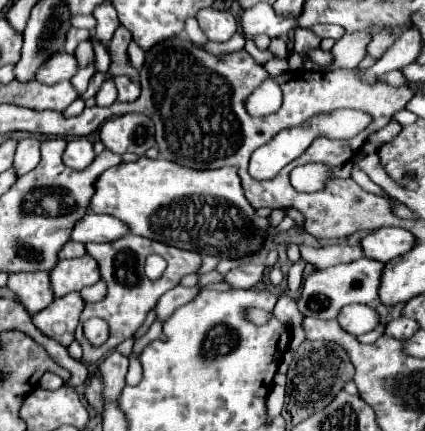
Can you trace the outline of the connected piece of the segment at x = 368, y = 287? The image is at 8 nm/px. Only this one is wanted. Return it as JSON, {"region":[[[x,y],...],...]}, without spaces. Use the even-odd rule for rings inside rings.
{"region":[[[358,259],[352,263],[340,263],[326,269],[310,271],[302,281],[302,295],[298,299],[298,309],[306,317],[318,319],[334,319],[344,305],[350,303],[364,303],[364,305],[378,305],[378,283],[382,263],[372,259]]]}

